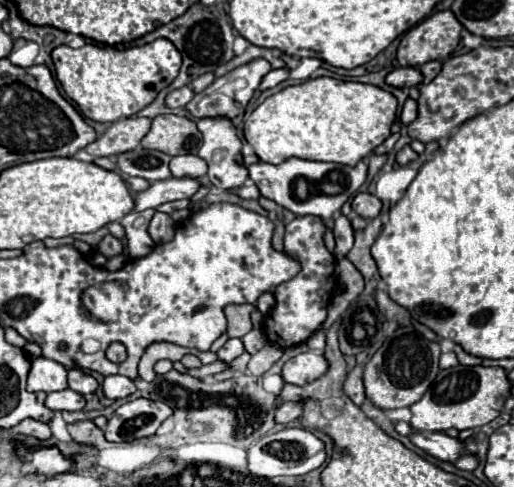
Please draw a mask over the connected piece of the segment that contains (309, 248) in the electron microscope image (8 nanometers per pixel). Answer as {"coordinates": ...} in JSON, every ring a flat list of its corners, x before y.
{"coordinates":[[295,217,285,225,285,253,301,263,301,271,287,283,275,289,275,307,265,319,263,333,271,343,293,347,305,343,327,319,327,307,335,293,335,257,325,247,325,223,319,217]]}

